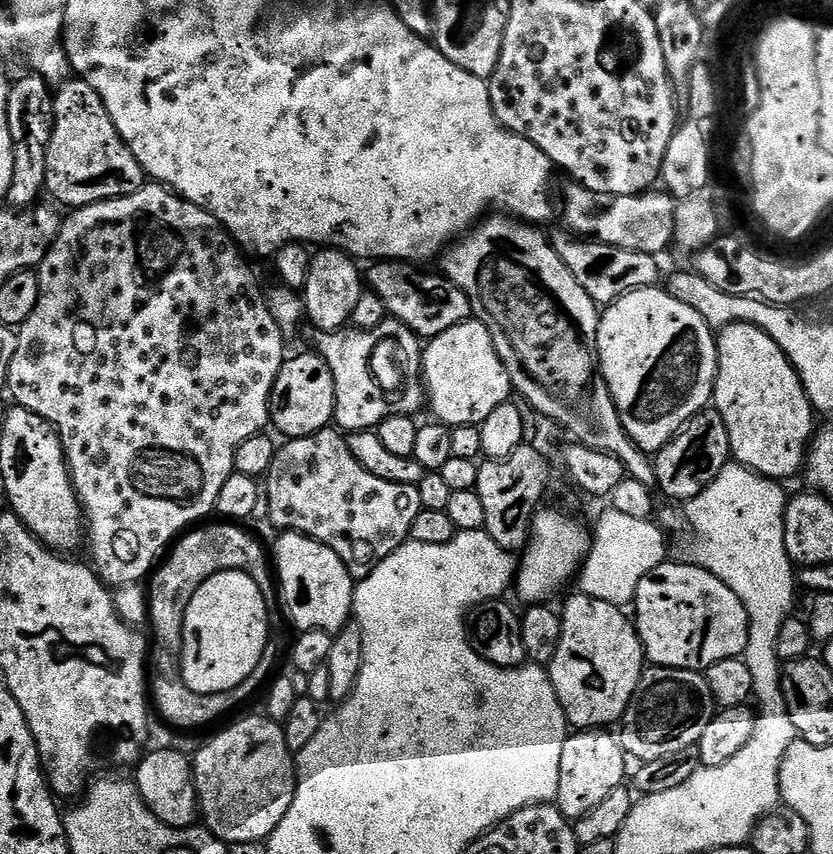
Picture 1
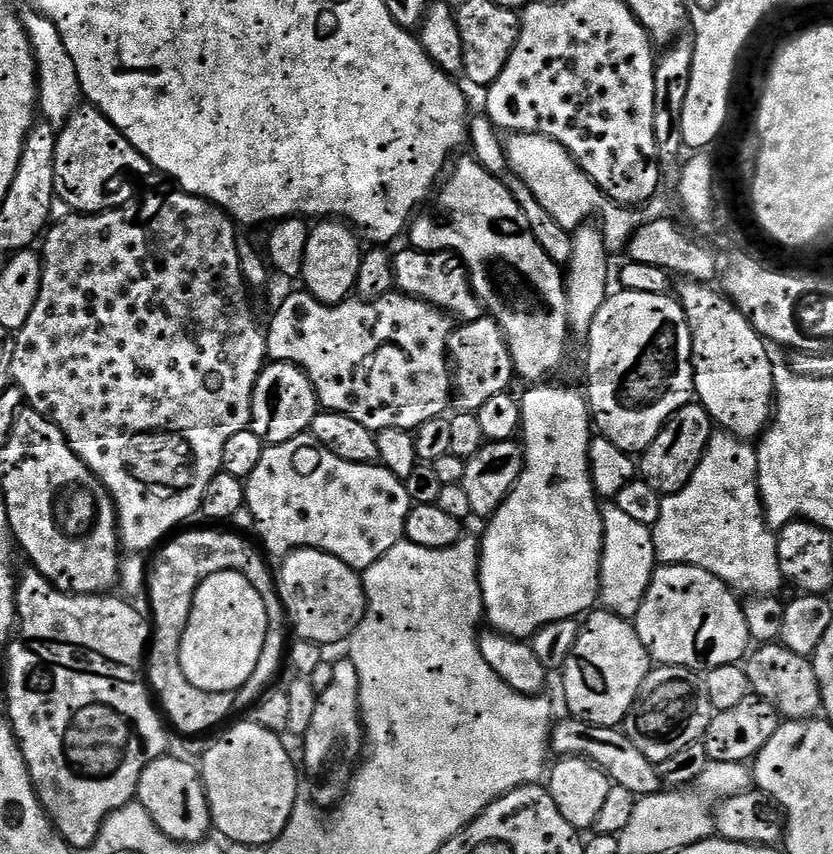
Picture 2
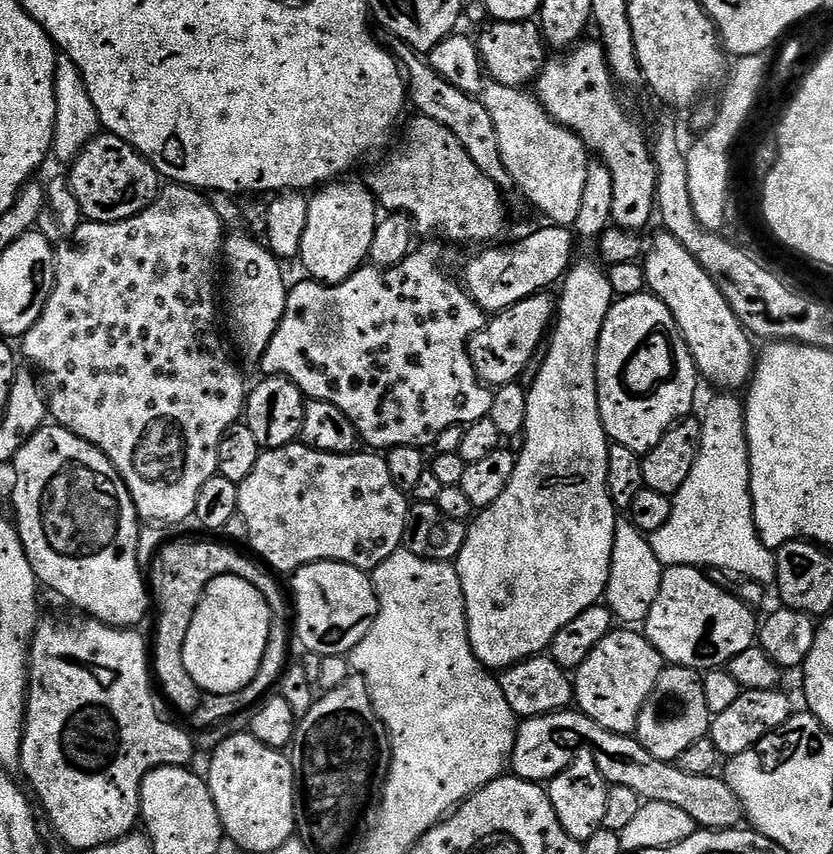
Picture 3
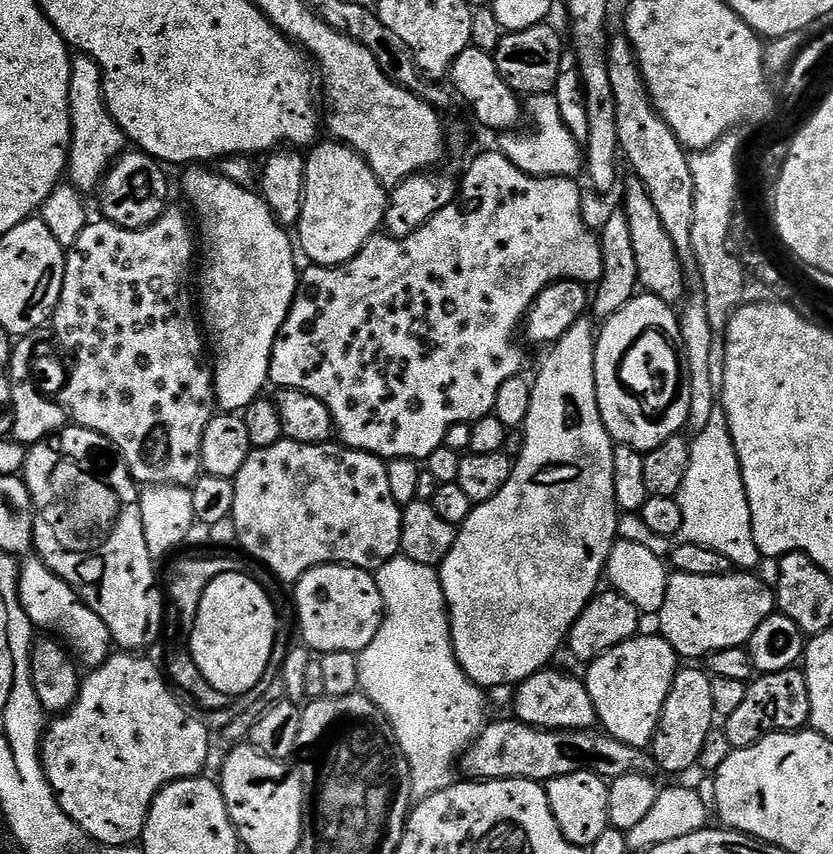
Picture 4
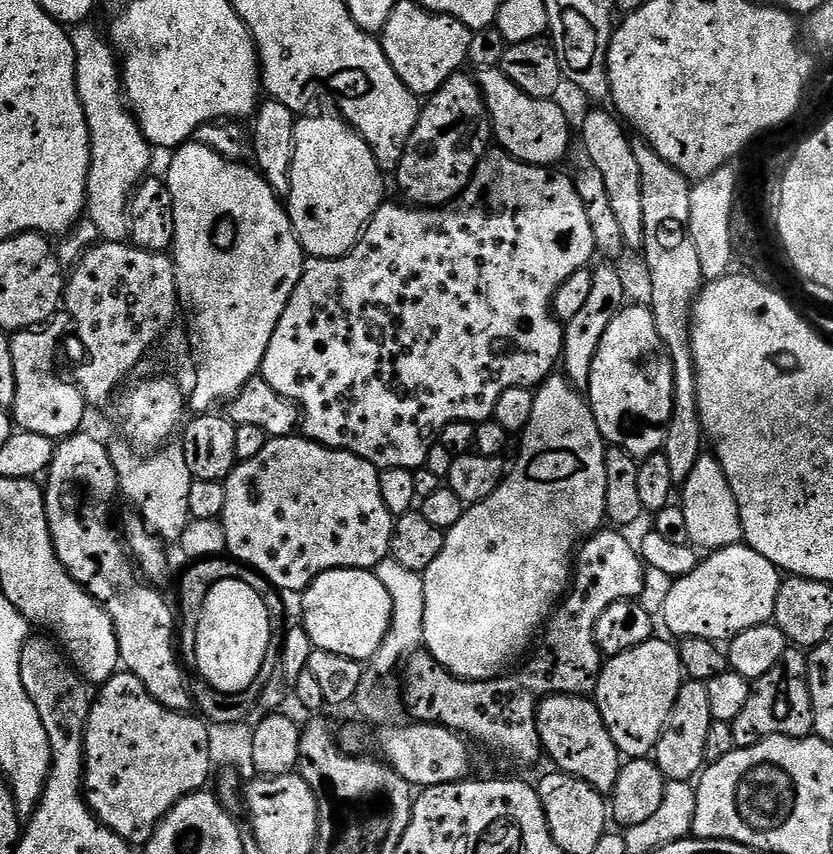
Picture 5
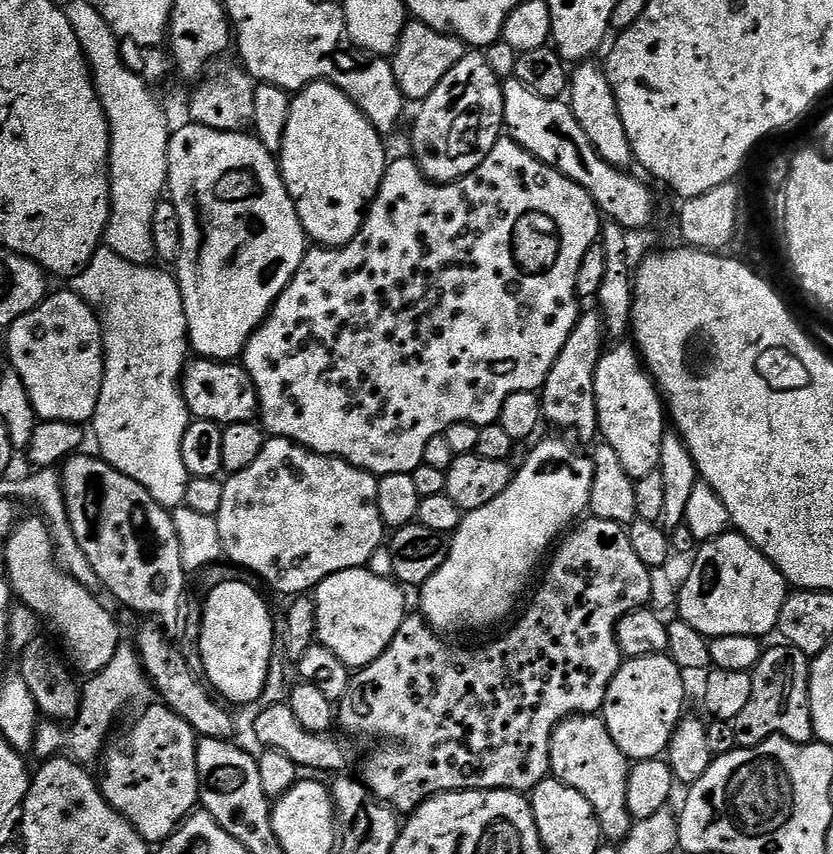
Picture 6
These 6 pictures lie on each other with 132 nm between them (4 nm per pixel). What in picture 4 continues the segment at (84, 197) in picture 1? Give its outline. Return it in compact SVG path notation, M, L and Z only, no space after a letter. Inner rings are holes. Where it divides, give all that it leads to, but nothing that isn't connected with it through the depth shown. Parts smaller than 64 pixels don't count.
M139 150L125 151L108 169L103 182L100 183L99 215L119 228L138 230L150 226L159 216L163 216L169 207L168 180L164 177L163 170L165 171L161 161L153 160L146 153Z

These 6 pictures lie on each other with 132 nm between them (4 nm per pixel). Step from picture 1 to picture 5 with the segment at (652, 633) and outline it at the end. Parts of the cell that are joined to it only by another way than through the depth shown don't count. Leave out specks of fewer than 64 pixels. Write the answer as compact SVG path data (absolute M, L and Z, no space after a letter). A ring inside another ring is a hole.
M744 542L713 551L709 556L712 557L709 560L707 557L689 576L673 579L670 598L666 598L662 613L663 627L665 624L676 638L724 642L740 632L769 623L776 614L776 599L782 583L781 569Z

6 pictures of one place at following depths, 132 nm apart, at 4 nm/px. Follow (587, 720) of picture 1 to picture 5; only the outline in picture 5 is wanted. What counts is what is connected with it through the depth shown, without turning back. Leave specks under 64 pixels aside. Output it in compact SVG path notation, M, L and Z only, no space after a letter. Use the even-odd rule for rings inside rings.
M653 638L647 640L642 646L637 648L631 648L629 652L624 653L623 656L619 657L615 661L616 669L612 673L607 673L606 678L602 678L598 683L596 683L596 691L594 693L594 703L596 708L602 714L602 718L606 722L606 726L610 730L610 734L614 738L614 742L618 746L618 750L621 754L628 758L648 758L653 755L656 751L656 743L660 740L660 735L664 732L665 728L668 726L668 720L672 716L672 711L674 710L674 702L678 698L680 693L680 688L686 682L686 673L684 670L684 661L680 658L680 649L675 643L667 644L666 641L660 640L661 638Z

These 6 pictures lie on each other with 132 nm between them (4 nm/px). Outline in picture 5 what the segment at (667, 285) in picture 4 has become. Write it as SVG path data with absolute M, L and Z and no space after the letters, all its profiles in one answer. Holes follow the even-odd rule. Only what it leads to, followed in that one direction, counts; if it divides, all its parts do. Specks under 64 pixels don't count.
M611 111L609 112L592 112L585 118L583 151L592 159L592 168L600 171L600 176L604 179L608 208L612 211L617 226L620 227L621 238L630 247L640 250L644 247L642 174L638 166L638 158L634 156L632 149L633 137L624 133L625 125Z

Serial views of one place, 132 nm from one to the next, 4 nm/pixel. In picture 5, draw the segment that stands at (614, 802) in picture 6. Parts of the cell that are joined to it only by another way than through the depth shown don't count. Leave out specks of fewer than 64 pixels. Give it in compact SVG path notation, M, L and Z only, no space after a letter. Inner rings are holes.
M547 696L540 701L536 713L536 724L540 727L540 743L543 751L552 755L559 771L568 776L577 776L596 788L601 794L611 793L618 782L622 767L622 754L596 708L587 696Z

